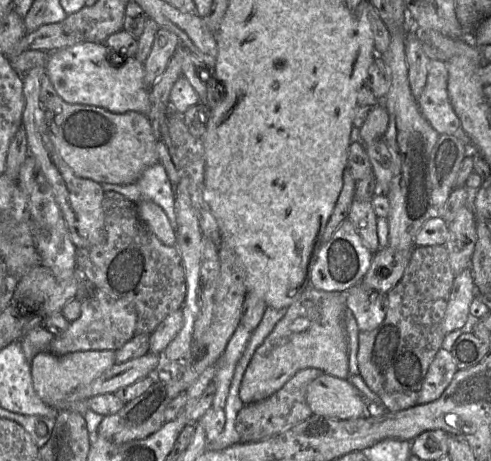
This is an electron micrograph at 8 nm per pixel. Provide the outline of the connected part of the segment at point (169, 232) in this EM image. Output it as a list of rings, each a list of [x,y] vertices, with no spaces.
[[[151,200],[137,204],[138,214],[148,228],[166,245],[176,246],[176,231],[161,206]]]

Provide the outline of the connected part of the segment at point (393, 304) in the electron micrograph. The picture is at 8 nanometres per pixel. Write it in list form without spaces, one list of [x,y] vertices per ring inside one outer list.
[[[446,245],[415,246],[412,250],[408,265],[399,282],[385,295],[387,311],[383,322],[371,331],[360,331],[358,337],[357,360],[359,375],[364,379],[367,386],[376,394],[380,392],[419,391],[425,379],[427,370],[447,334],[444,334],[442,324],[447,308],[450,291],[453,285],[454,273],[451,270]]]

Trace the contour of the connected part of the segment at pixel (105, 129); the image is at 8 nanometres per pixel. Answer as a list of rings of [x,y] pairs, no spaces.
[[[46,74],[41,78],[40,102],[45,113],[47,132],[57,153],[78,177],[102,185],[127,185],[136,182],[148,167],[159,161],[152,123],[148,116],[140,112],[117,114],[98,106],[67,103],[57,94]]]

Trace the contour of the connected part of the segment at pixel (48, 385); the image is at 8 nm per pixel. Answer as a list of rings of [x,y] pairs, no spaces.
[[[113,350],[77,351],[62,356],[41,352],[30,361],[33,387],[45,404],[59,411],[71,409],[84,415],[88,410],[87,400],[67,402],[68,397],[76,389],[91,383],[115,363]]]

